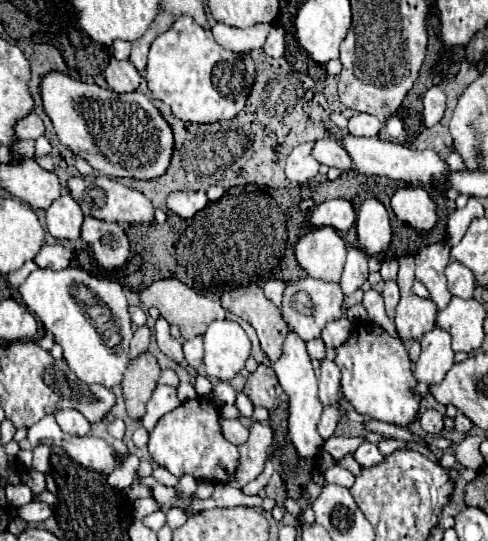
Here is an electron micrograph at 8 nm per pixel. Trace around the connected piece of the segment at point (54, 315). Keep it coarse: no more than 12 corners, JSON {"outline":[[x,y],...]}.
{"outline":[[37,268],[17,290],[81,382],[121,384],[117,282]]}

